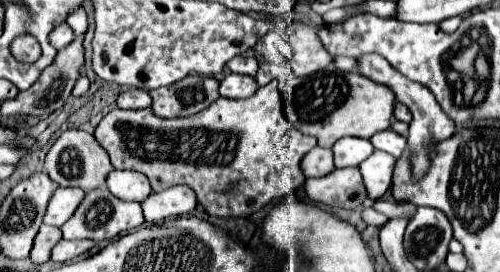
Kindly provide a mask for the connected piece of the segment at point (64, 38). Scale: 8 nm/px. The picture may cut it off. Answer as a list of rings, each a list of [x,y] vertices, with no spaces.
[[[63,22],[63,24],[59,24],[51,34],[49,34],[49,40],[51,40],[51,44],[57,48],[57,50],[61,50],[65,44],[69,44],[71,40],[75,38],[75,34],[73,34],[73,30]]]

